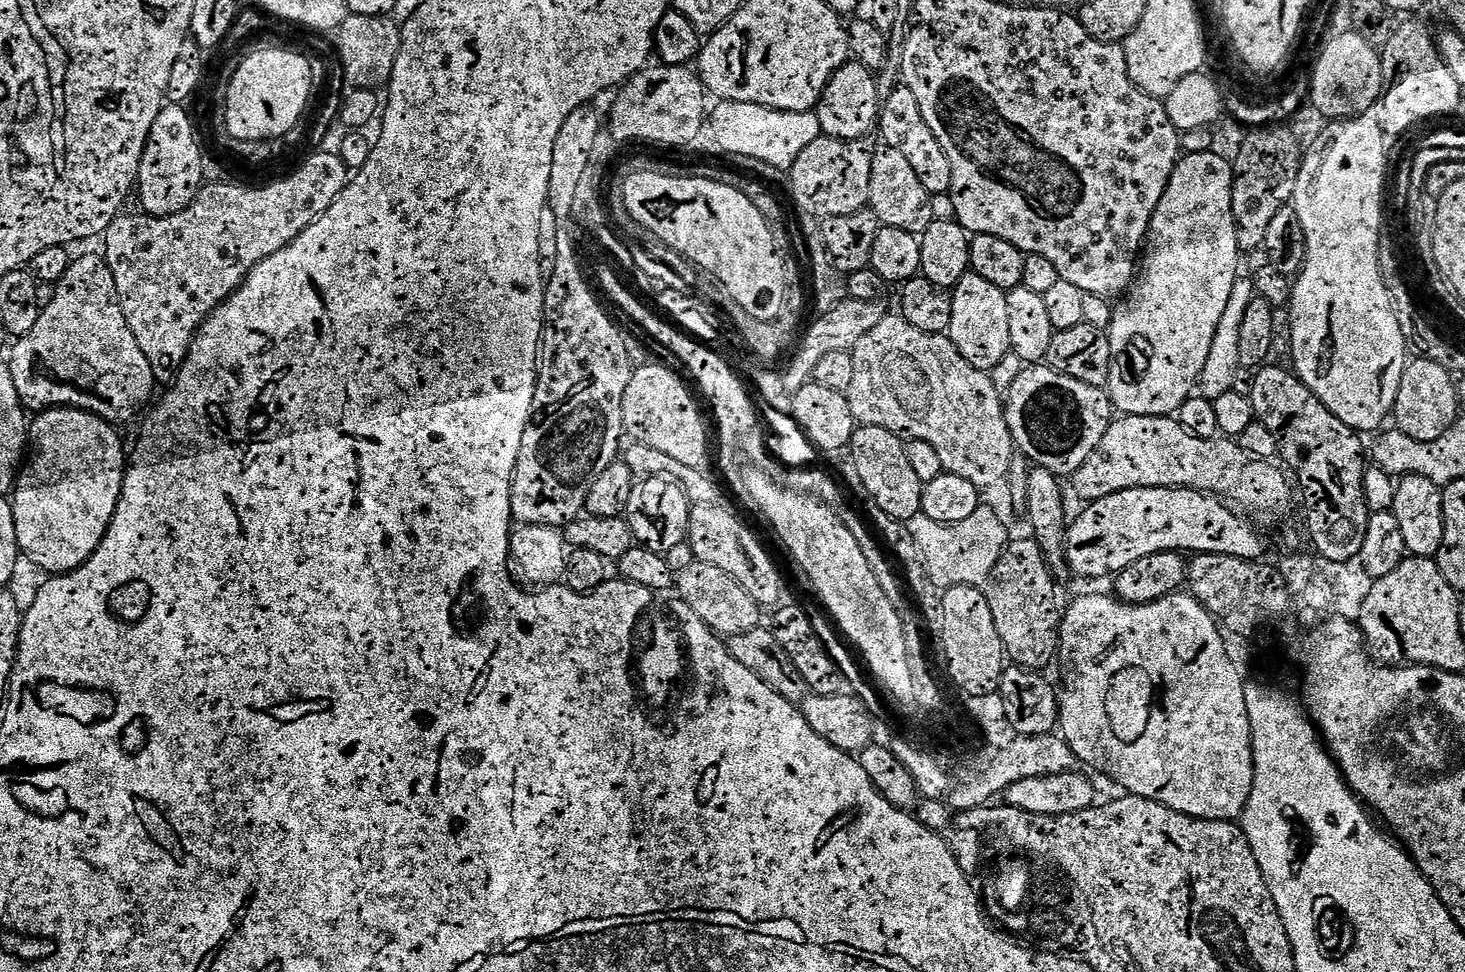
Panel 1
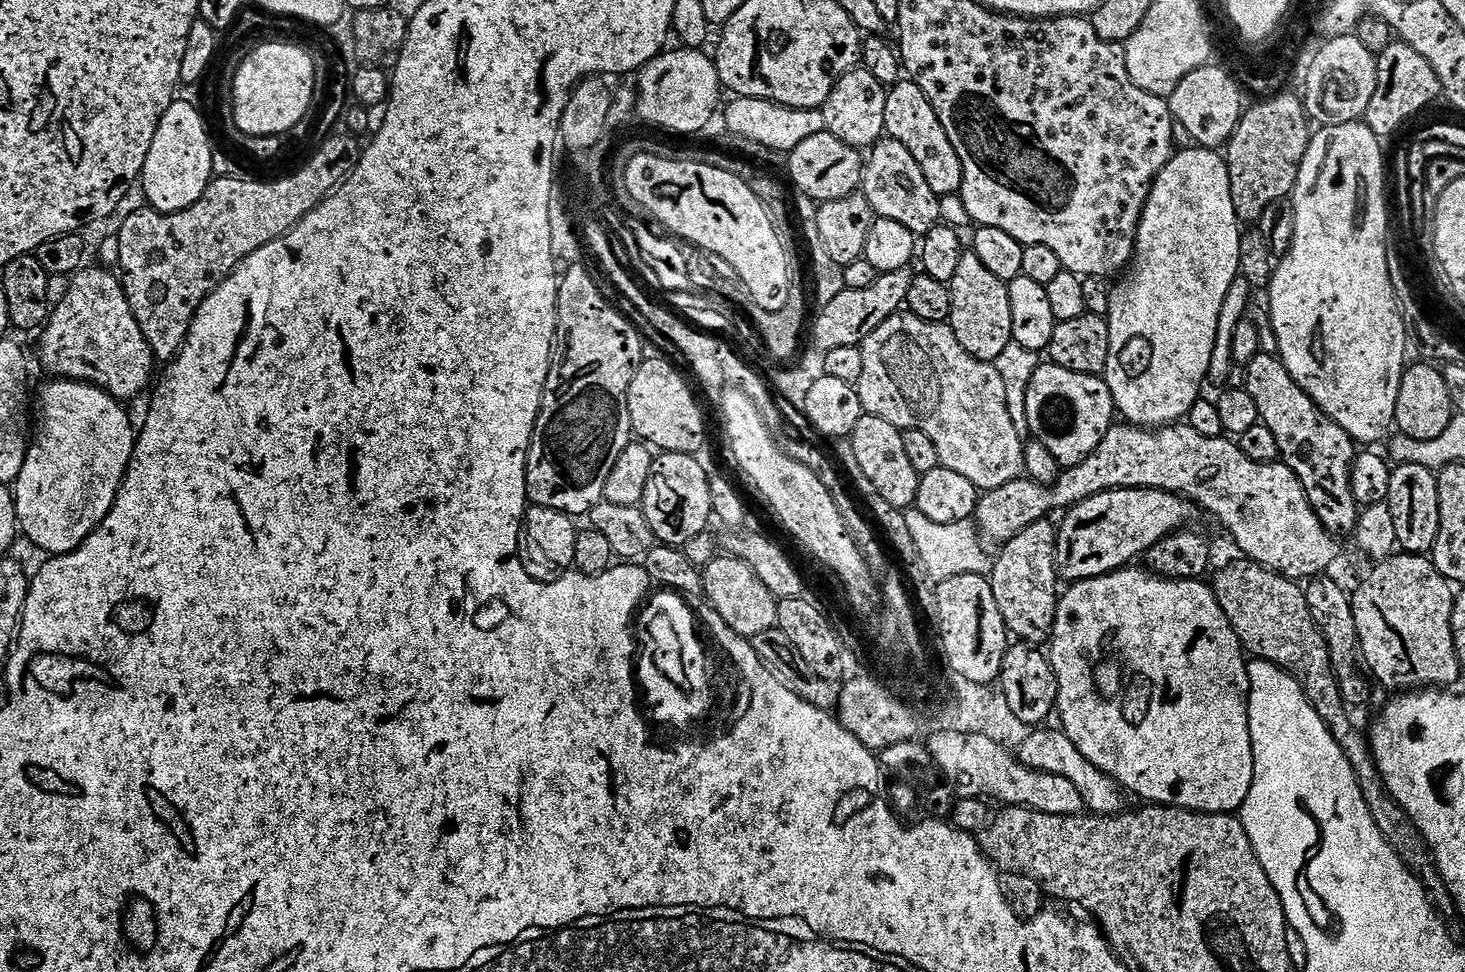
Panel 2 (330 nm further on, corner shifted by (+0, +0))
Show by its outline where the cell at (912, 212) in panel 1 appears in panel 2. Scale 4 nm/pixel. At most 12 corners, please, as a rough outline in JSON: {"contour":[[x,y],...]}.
{"contour":[[897,140],[864,164],[862,194],[879,219],[922,238],[941,223],[940,197]]}

